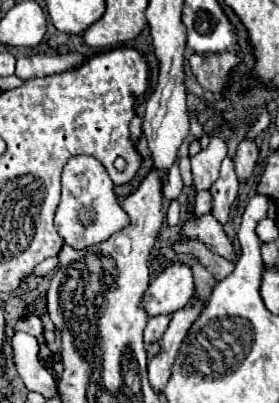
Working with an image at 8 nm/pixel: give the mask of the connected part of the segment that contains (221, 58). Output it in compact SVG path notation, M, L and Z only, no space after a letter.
M199 53L189 55L189 65L197 81L213 91L219 93L227 83L227 73L235 69L239 57L233 53L213 53L213 57L201 57Z

